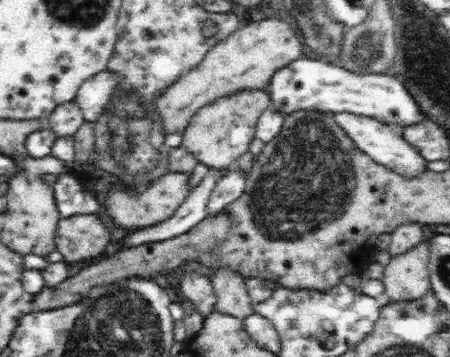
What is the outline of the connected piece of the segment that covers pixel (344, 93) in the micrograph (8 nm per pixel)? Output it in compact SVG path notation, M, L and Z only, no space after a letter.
M306 56L294 59L286 67L275 71L266 89L270 93L271 108L285 116L299 110L349 113L376 119L396 129L427 120L417 101L397 78L384 73L353 73L333 63L323 63Z

